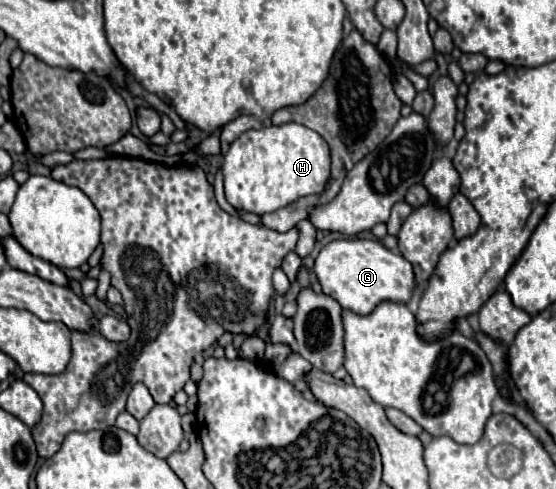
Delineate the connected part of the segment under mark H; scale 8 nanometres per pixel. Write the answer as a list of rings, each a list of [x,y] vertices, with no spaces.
[[[283,123],[241,133],[223,157],[225,199],[255,215],[273,213],[301,197],[323,193],[329,181],[329,145],[313,129],[299,123]]]

